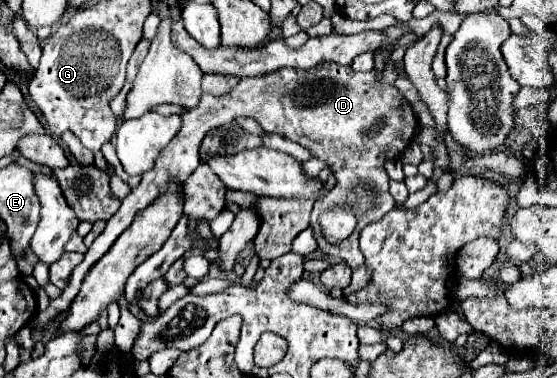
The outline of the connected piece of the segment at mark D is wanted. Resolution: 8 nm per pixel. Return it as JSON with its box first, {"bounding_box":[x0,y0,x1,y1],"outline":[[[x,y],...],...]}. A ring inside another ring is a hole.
{"bounding_box":[36,62,418,329],"outline":[[[325,62],[316,65],[314,69],[308,69],[308,71],[286,67],[286,69],[278,69],[272,75],[266,75],[266,77],[240,79],[240,83],[234,87],[234,91],[224,95],[224,97],[214,97],[214,95],[204,93],[198,107],[190,109],[188,113],[182,115],[184,123],[182,123],[180,133],[160,153],[160,159],[156,161],[154,169],[144,173],[140,185],[136,189],[132,189],[132,193],[128,197],[122,199],[120,209],[106,223],[106,229],[100,235],[100,239],[96,239],[92,243],[92,247],[86,251],[84,261],[72,271],[70,285],[62,291],[60,299],[50,301],[48,309],[38,313],[38,327],[36,329],[44,329],[44,325],[54,315],[68,309],[68,305],[76,297],[80,283],[82,283],[84,275],[88,273],[88,269],[110,249],[110,245],[120,237],[120,233],[130,227],[130,223],[138,211],[146,209],[150,203],[154,203],[160,195],[164,195],[168,191],[170,183],[180,185],[186,179],[186,183],[182,185],[184,213],[192,219],[204,217],[204,219],[212,221],[226,207],[226,199],[224,199],[226,185],[218,179],[218,175],[206,163],[200,165],[198,149],[200,149],[200,143],[202,143],[206,131],[216,129],[224,123],[230,123],[234,117],[252,117],[262,125],[264,131],[286,135],[286,137],[290,137],[290,141],[296,141],[296,143],[308,147],[316,159],[322,159],[328,163],[328,167],[336,175],[336,185],[328,193],[328,197],[324,197],[320,203],[314,205],[310,227],[316,233],[318,247],[322,253],[342,259],[350,269],[358,269],[360,265],[364,265],[364,255],[360,253],[360,247],[358,247],[360,231],[364,229],[364,225],[378,221],[382,215],[386,215],[396,205],[392,195],[388,193],[388,175],[386,175],[384,165],[386,165],[386,161],[398,159],[400,153],[408,149],[408,145],[412,143],[416,129],[418,129],[418,119],[416,119],[412,107],[406,103],[406,99],[400,95],[400,91],[392,85],[386,85],[382,77],[384,77],[384,71],[378,77],[376,69],[370,73],[356,73],[352,67],[342,67],[338,63]],[[376,117],[378,119],[384,117],[386,127],[378,133],[376,139],[362,137],[362,131],[366,127],[374,125]],[[338,203],[350,203],[356,209],[358,225],[348,239],[340,241],[338,245],[332,245],[324,239],[324,233],[320,231],[318,217],[324,209],[338,205]]]}

